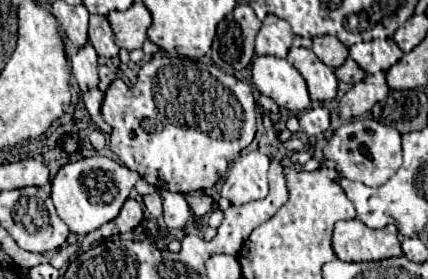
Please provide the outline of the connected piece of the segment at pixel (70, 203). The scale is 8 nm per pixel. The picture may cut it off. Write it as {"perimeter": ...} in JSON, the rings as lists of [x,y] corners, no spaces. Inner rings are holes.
{"perimeter":[[[94,155],[66,163],[58,169],[56,177],[52,179],[52,201],[58,217],[70,227],[70,231],[76,235],[86,235],[112,221],[120,213],[120,207],[128,199],[136,181],[138,175],[132,173],[126,165],[110,157]]]}

